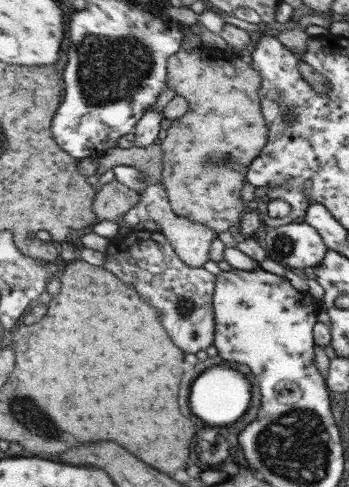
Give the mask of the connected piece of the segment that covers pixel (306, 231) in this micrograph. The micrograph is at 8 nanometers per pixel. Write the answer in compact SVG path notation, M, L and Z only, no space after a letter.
M306 221L269 228L266 249L269 258L293 270L315 267L331 251L321 231Z

